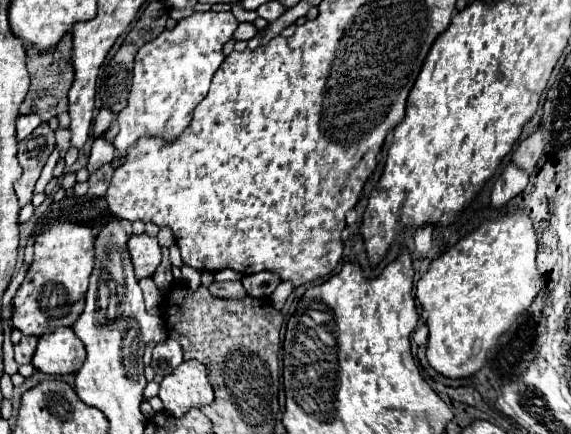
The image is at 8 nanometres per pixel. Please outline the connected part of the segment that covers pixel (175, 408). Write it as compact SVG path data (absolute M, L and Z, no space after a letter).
M195 359L183 361L173 373L163 377L159 399L173 417L185 415L191 407L209 405L213 401L213 389L207 381L205 365Z

